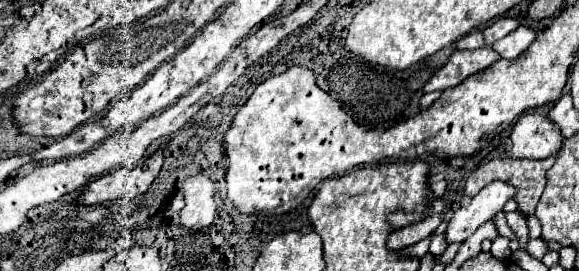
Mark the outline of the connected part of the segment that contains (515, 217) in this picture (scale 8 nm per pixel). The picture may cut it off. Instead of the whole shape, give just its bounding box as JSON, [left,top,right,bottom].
[506,211,528,249]

